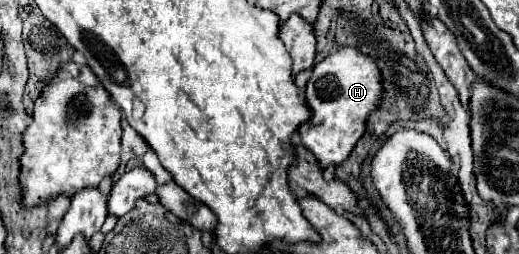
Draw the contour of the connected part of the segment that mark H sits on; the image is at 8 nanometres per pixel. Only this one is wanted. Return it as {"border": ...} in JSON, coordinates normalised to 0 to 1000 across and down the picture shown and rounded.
{"border":[[[655,193],[617,240],[601,272],[601,303],[590,335],[590,413],[601,429],[597,476],[586,476],[574,508],[582,571],[613,618],[620,665],[655,650],[686,555],[701,524],[701,484],[717,429],[728,421],[736,374],[736,303],[721,240],[697,217],[690,193]]]}

